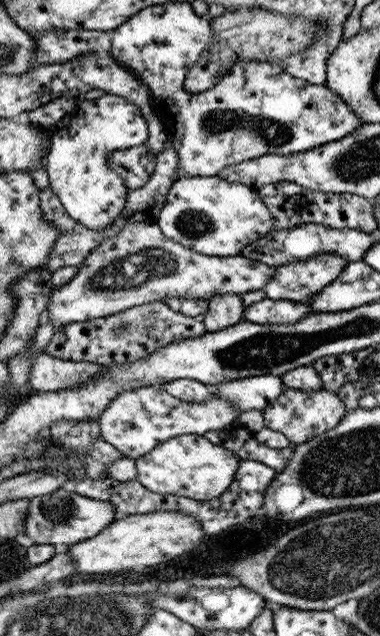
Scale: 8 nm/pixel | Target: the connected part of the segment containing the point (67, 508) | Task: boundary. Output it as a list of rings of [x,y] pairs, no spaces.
[[[70,481],[57,488],[55,492],[39,495],[30,499],[25,517],[25,535],[34,544],[67,544],[81,542],[83,538],[91,538],[99,534],[105,526],[115,521],[115,506],[111,502],[87,498],[74,491],[75,482]]]

